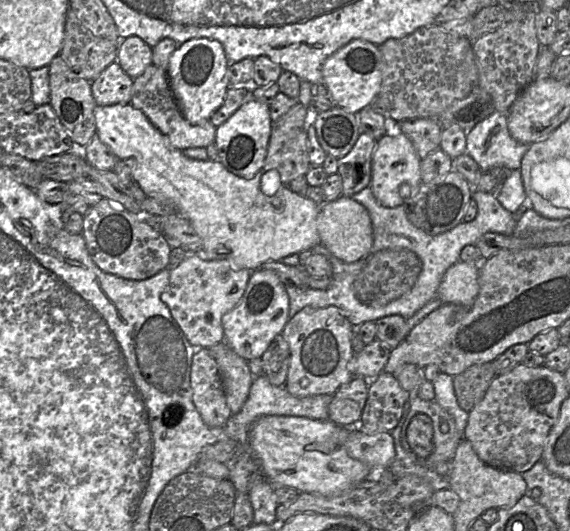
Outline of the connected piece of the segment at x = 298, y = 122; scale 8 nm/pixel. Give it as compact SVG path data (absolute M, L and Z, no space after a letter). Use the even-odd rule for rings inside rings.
M297 102L272 123L268 152L261 171L277 171L281 183L286 185L305 176L311 166L306 117L307 107Z

